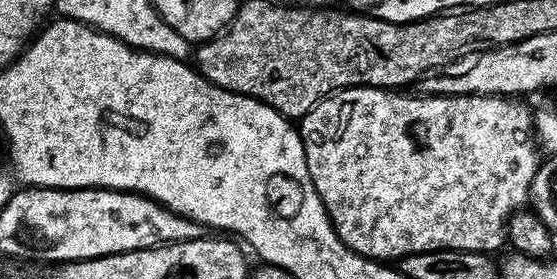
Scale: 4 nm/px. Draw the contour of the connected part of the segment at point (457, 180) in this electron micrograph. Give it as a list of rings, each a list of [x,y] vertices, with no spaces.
[[[356,85],[352,89],[339,89],[338,92],[331,93],[329,97],[325,97],[323,101],[315,103],[300,119],[300,132],[302,142],[304,143],[304,155],[308,159],[308,175],[312,175],[312,183],[324,203],[326,213],[334,225],[334,230],[338,232],[340,239],[349,249],[356,251],[361,257],[368,257],[383,263],[390,263],[395,259],[401,259],[413,253],[427,253],[428,251],[436,251],[437,249],[462,249],[466,253],[493,254],[495,252],[493,249],[500,248],[507,240],[506,223],[509,221],[510,216],[521,210],[523,206],[529,202],[530,184],[540,164],[540,156],[538,157],[538,153],[540,154],[540,146],[535,138],[534,113],[532,109],[529,109],[529,107],[522,102],[525,100],[515,99],[513,97],[482,97],[478,93],[476,95],[456,95],[455,97],[431,97],[429,95],[415,95],[413,92],[411,92],[412,94],[406,92],[410,91],[395,91],[394,89],[383,89],[373,85]]]

